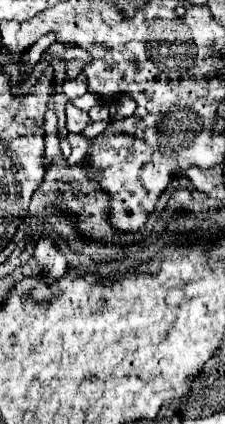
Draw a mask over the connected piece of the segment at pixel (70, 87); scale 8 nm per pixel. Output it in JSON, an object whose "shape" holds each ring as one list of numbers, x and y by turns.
{"shape":[[78,75,74,79,65,80,62,84,63,91,70,101,87,92,87,78]]}

